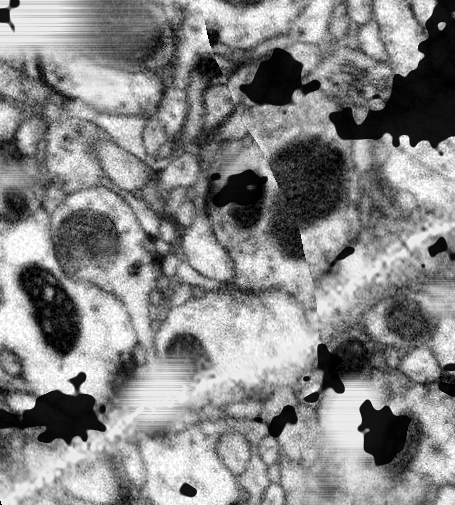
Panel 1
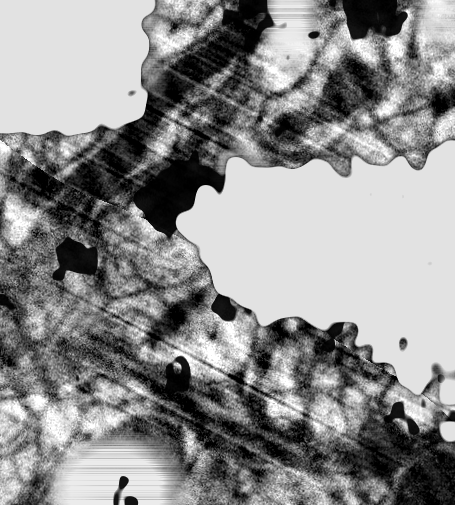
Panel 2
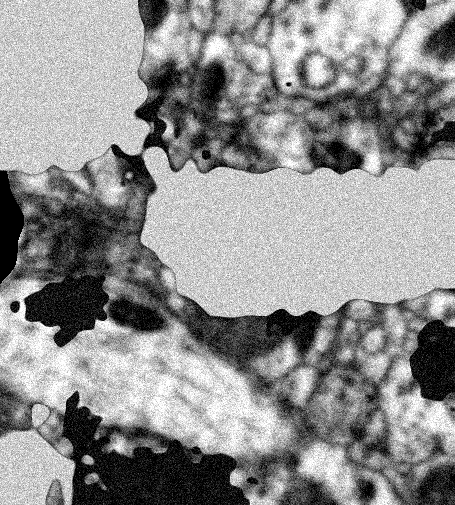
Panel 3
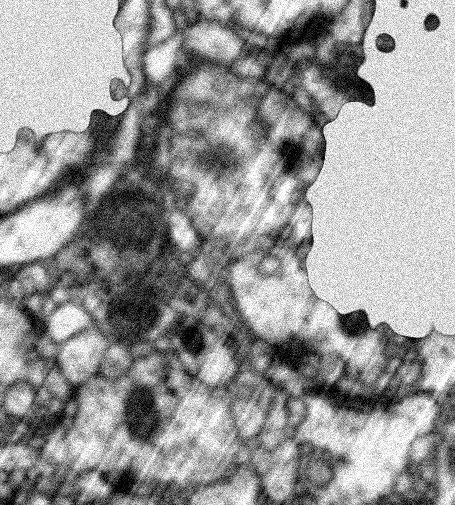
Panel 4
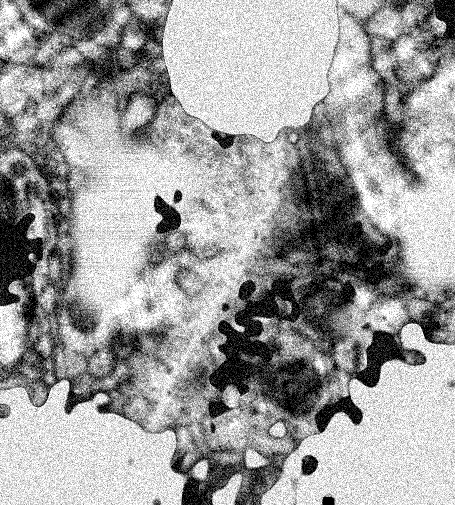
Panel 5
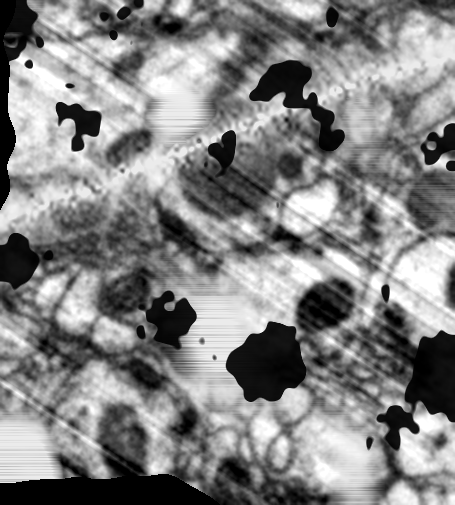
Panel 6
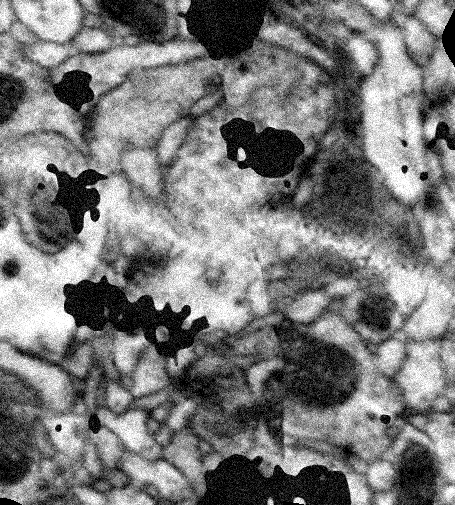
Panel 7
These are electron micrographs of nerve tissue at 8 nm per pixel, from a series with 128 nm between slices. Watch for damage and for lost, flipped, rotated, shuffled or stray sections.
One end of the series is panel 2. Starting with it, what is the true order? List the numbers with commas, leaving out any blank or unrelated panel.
2, 7, 5, 4, 1, 6, 3

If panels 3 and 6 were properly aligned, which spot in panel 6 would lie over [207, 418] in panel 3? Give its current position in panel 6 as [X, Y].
[217, 41]

